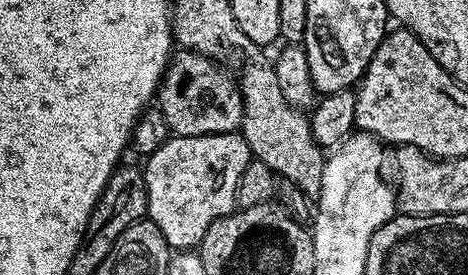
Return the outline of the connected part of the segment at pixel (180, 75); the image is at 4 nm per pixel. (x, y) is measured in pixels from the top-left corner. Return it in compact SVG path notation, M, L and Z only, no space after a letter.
M179 49L166 64L166 71L158 83L156 105L168 124L171 135L208 136L209 134L233 134L242 125L242 94L238 91L235 75L219 63L203 54L193 54L190 50Z

